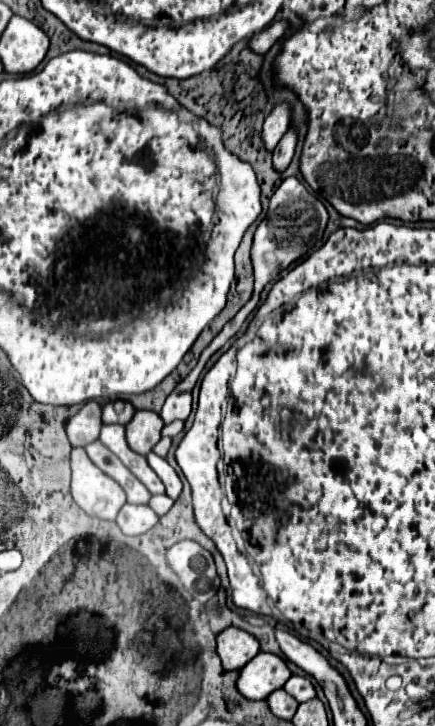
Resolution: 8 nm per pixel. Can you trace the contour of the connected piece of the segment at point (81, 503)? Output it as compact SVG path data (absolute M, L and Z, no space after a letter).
M74 447L70 453L72 465L72 497L76 505L98 519L116 519L120 507L126 503L122 487L104 475L86 455L82 447Z

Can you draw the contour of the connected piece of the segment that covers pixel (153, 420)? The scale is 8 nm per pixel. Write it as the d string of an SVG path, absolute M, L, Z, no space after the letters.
M136 411L132 421L126 425L126 441L132 451L148 455L152 447L160 441L160 431L164 423L154 411Z

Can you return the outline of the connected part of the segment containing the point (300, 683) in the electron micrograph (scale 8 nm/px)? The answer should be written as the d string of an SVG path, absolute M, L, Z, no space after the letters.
M292 675L292 677L286 681L284 691L286 691L288 695L292 695L298 703L304 703L304 701L310 701L310 699L316 697L316 691L314 691L312 683L310 683L308 679L296 677L296 675Z

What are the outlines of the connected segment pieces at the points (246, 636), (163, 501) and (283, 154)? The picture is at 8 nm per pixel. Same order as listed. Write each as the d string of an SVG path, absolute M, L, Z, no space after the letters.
M236 627L224 629L216 637L216 641L218 641L218 655L222 661L222 667L228 671L242 669L254 655L260 653L260 645L256 637Z
M152 495L152 499L150 499L150 507L156 511L156 515L164 515L170 507L172 507L172 499L168 497L168 495Z
M290 127L284 133L284 137L280 139L280 143L276 145L276 149L274 149L276 171L284 171L290 165L292 155L294 155L294 149L296 149L296 143L298 143L298 131L296 131L296 127Z

